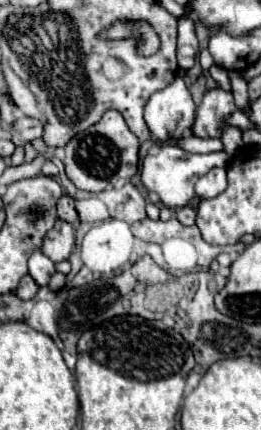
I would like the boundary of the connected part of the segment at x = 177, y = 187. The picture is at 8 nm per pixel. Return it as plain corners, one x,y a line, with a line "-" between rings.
163,143
157,153
147,153
141,165
141,183
147,187
147,191
155,191
163,205
169,209
185,207
195,197
195,183
199,177
209,173
213,167
227,167
231,155
225,151
209,153
209,155
193,155
177,147
175,143

